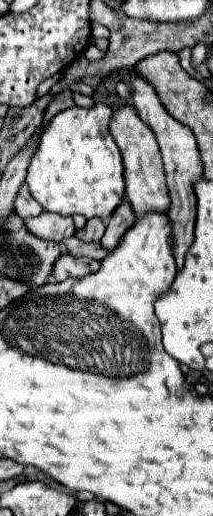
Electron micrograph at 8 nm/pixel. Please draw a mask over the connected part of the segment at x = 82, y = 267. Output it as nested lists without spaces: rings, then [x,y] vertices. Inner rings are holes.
[[[66,251],[62,253],[62,257],[56,261],[54,265],[54,271],[52,271],[52,277],[56,281],[64,281],[68,277],[84,277],[84,275],[90,275],[90,273],[96,273],[100,267],[98,261],[92,261],[88,257],[72,257],[68,255]]]

